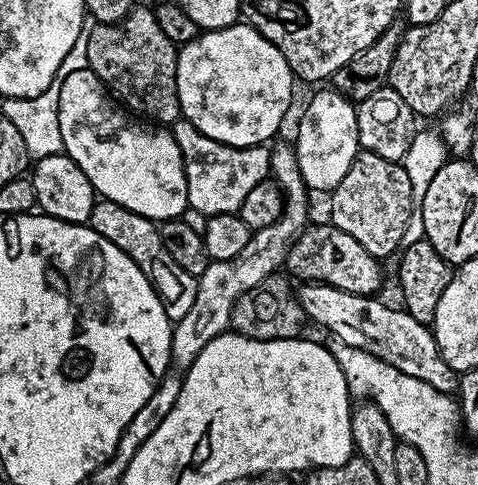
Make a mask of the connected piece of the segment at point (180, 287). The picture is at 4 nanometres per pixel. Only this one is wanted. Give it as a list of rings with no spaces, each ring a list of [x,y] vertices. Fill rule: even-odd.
[[[97,199],[87,224],[103,239],[115,243],[115,247],[122,249],[140,267],[143,275],[147,275],[154,291],[161,296],[161,302],[170,322],[175,323],[183,319],[183,315],[187,315],[191,303],[195,303],[197,278],[183,271],[183,267],[179,267],[179,263],[175,263],[171,255],[167,255],[167,247],[163,247],[163,239],[159,239],[159,231],[154,222],[135,211],[124,209],[119,203]]]

